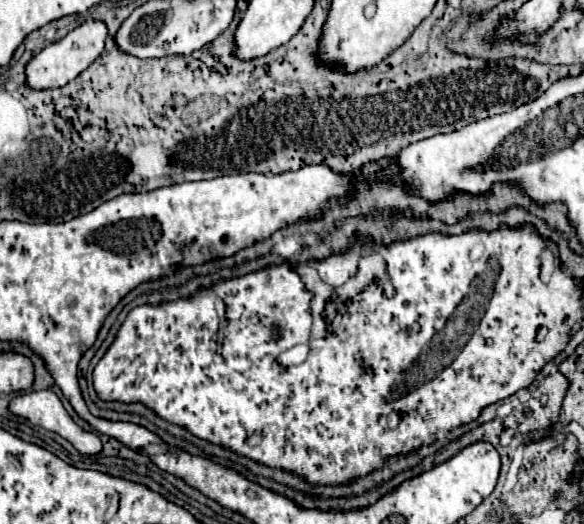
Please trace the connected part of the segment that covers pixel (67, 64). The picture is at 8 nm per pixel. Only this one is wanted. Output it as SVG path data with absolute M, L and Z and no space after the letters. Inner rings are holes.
M90 21L90 23L82 23L80 27L72 29L64 39L44 47L26 65L26 83L28 83L28 87L34 89L34 91L58 89L58 87L64 87L68 81L76 79L102 53L106 35L108 35L108 29L102 21Z

